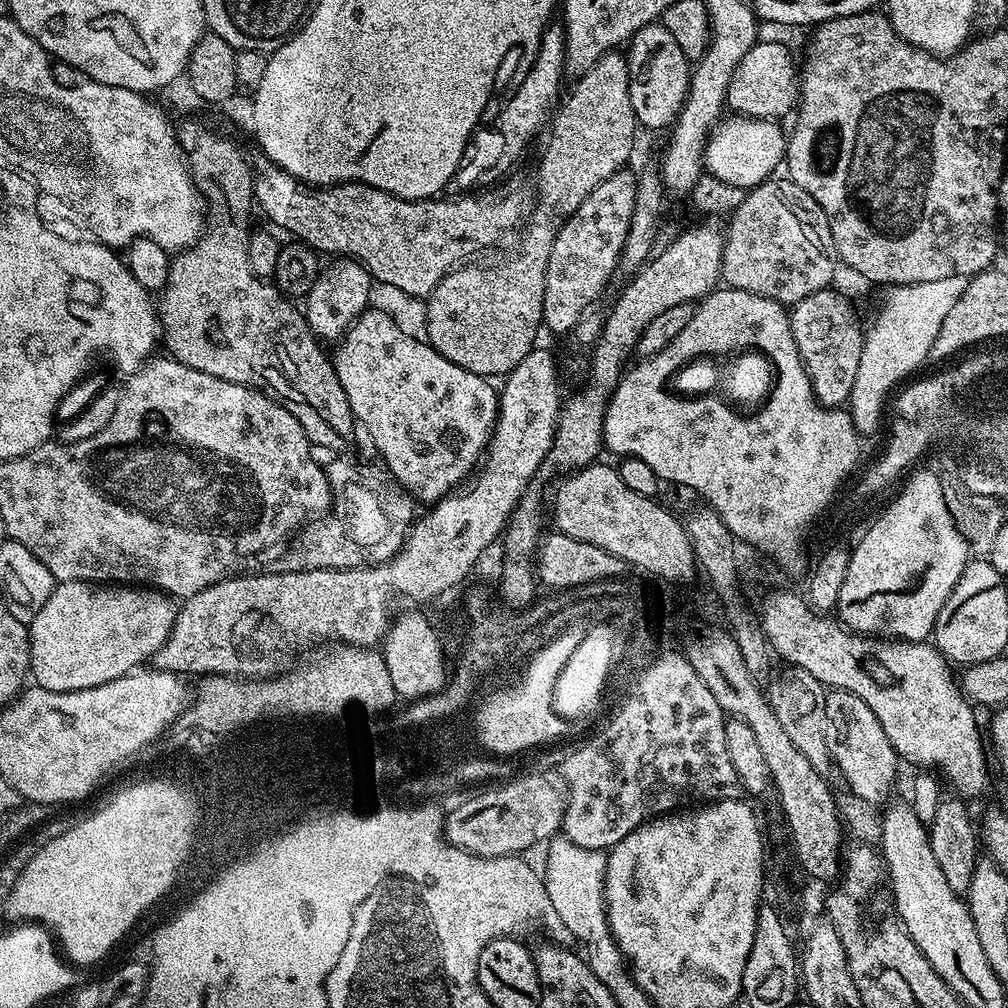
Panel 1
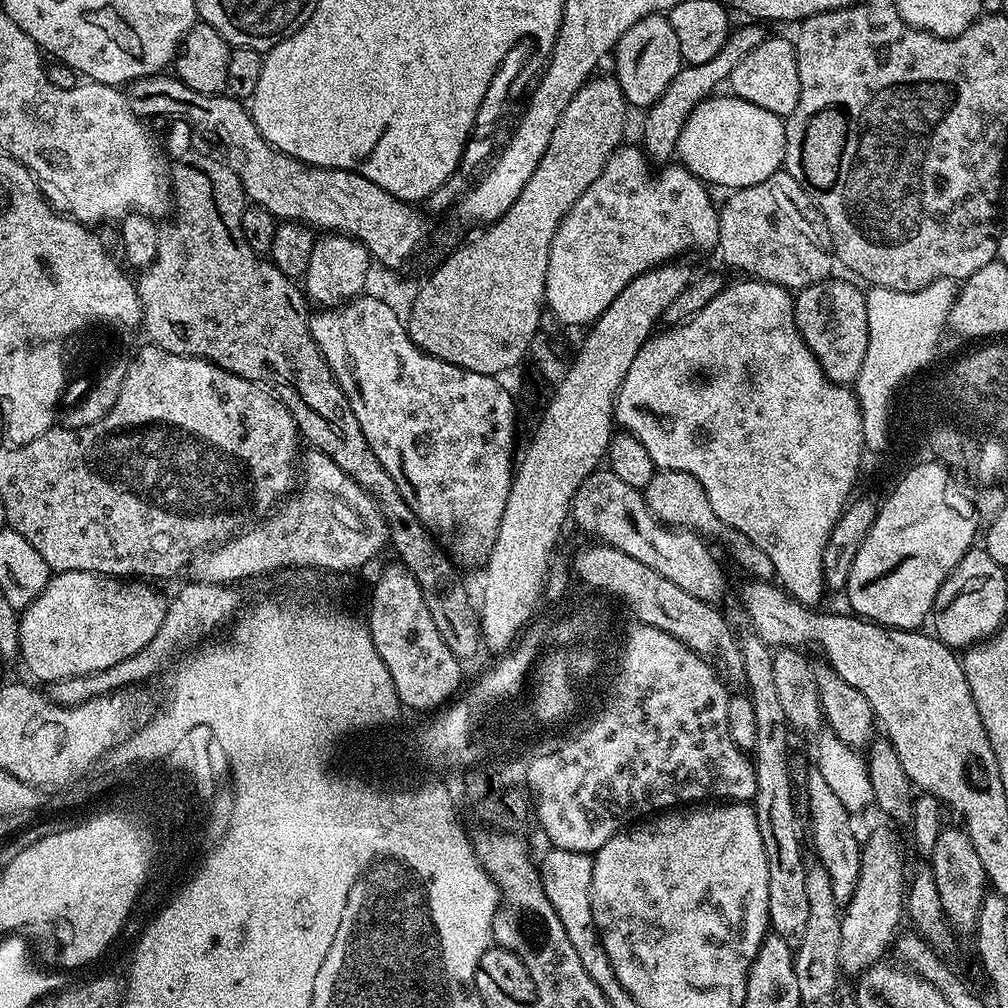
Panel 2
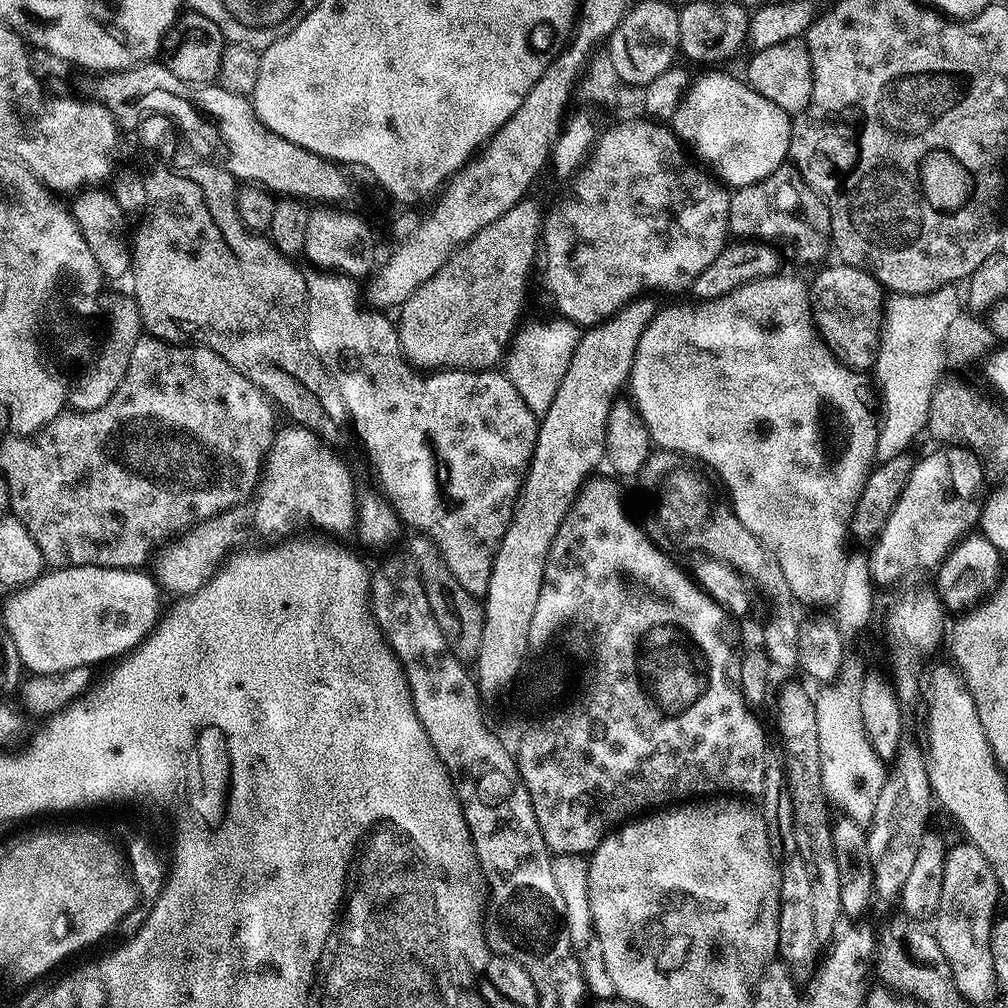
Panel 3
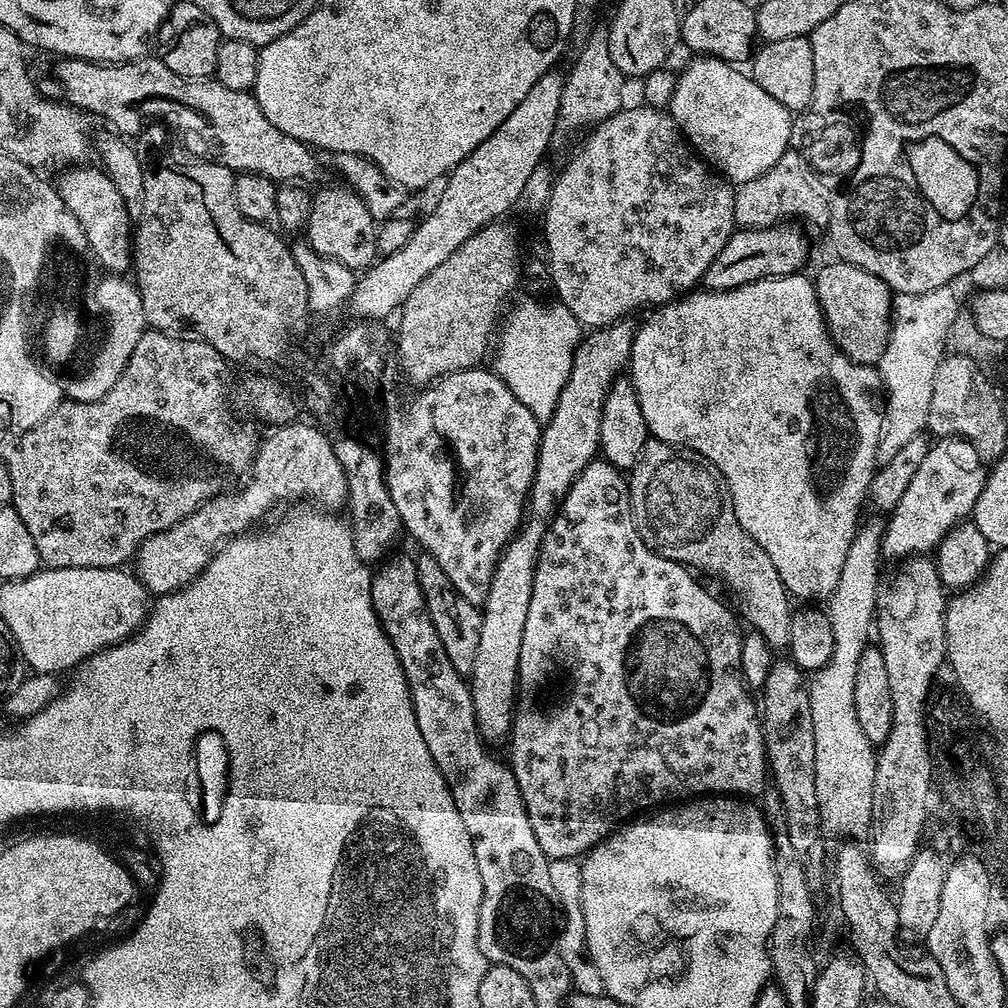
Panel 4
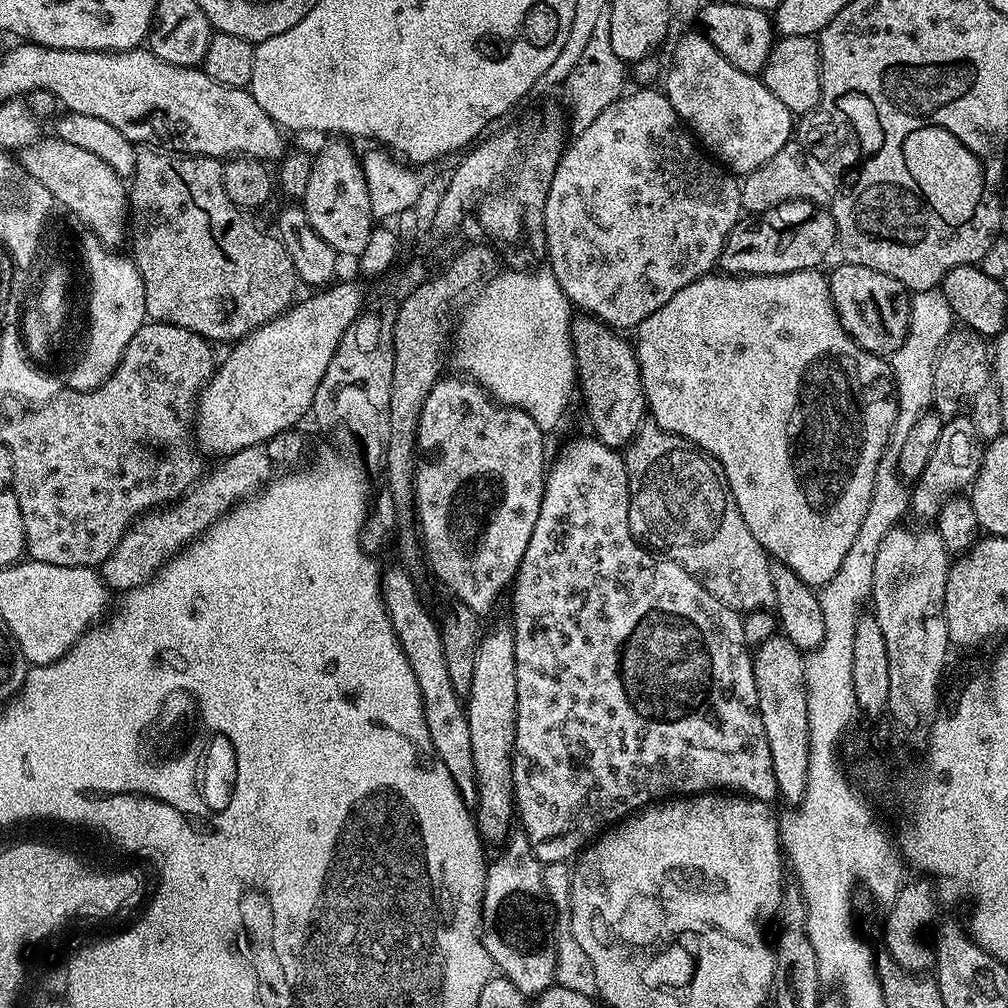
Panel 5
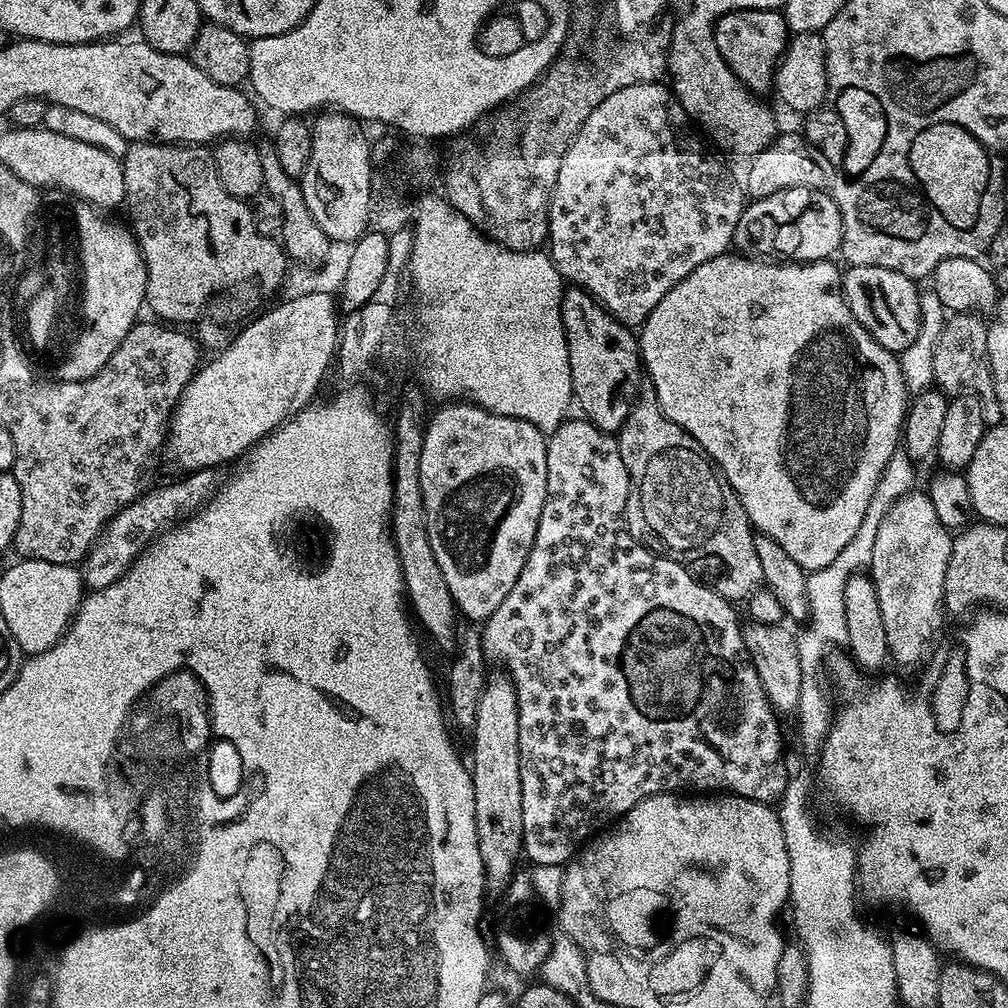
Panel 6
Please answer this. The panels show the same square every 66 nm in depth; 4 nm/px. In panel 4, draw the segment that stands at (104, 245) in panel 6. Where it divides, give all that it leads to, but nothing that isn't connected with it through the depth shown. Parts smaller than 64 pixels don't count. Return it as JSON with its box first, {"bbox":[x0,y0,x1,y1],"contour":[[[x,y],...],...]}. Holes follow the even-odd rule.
{"bbox":[63,274,146,402],"contour":[[[113,274],[109,282],[101,288],[100,302],[104,308],[107,308],[112,324],[111,335],[108,336],[109,344],[105,344],[104,353],[100,359],[96,360],[91,376],[63,385],[63,395],[70,400],[94,402],[98,398],[102,398],[102,394],[110,394],[110,389],[113,388],[114,382],[118,382],[122,370],[126,370],[126,366],[130,362],[130,354],[134,354],[134,346],[138,346],[138,338],[142,338],[142,334],[146,330],[139,288],[129,288],[128,284],[119,282],[118,275]]]}

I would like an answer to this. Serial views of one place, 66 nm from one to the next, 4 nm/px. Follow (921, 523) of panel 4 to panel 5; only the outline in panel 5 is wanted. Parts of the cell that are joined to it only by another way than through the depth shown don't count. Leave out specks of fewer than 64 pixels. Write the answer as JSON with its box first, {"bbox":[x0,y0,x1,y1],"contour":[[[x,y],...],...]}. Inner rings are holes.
{"bbox":[910,416,982,521],"contour":[[[954,416],[945,423],[942,434],[938,434],[938,442],[934,446],[934,454],[930,454],[930,462],[926,462],[926,470],[914,482],[910,492],[910,512],[920,520],[935,521],[942,506],[951,496],[971,489],[980,469],[982,441],[969,416]]]}

